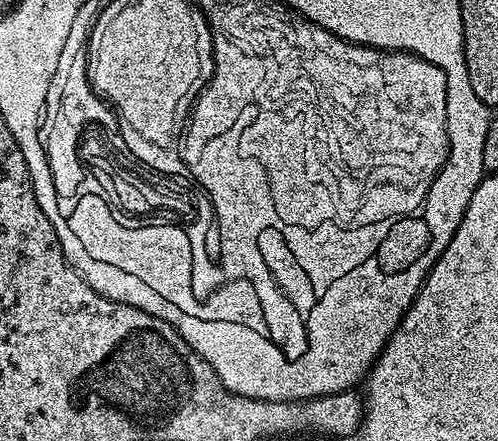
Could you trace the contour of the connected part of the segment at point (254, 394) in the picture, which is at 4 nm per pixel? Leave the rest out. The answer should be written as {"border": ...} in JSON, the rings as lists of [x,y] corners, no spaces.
{"border":[[[421,262],[414,272],[406,272],[399,278],[385,279],[381,277],[381,279],[367,280],[367,278],[358,277],[353,280],[350,278],[353,274],[347,274],[342,281],[335,282],[328,293],[317,298],[317,305],[313,308],[313,312],[309,312],[309,320],[306,322],[305,328],[311,334],[311,354],[307,354],[307,358],[303,358],[303,362],[295,362],[295,366],[283,362],[283,358],[279,358],[279,354],[275,354],[275,349],[267,346],[267,342],[263,342],[264,337],[259,338],[254,325],[243,320],[237,324],[207,323],[192,315],[179,314],[179,310],[176,310],[173,303],[164,301],[164,298],[149,289],[148,284],[142,283],[135,277],[101,276],[91,287],[98,294],[104,294],[109,300],[129,304],[133,308],[141,308],[141,312],[149,312],[149,316],[157,316],[168,322],[185,340],[185,344],[189,344],[189,348],[193,348],[193,352],[197,352],[197,356],[205,359],[213,368],[213,372],[217,372],[221,384],[225,384],[229,393],[270,402],[298,402],[304,398],[321,398],[324,394],[339,394],[343,390],[358,387],[358,382],[360,385],[366,379],[371,372],[371,365],[378,360],[385,344],[401,324],[405,312],[415,303],[419,289],[427,278],[427,272],[427,262]]]}

